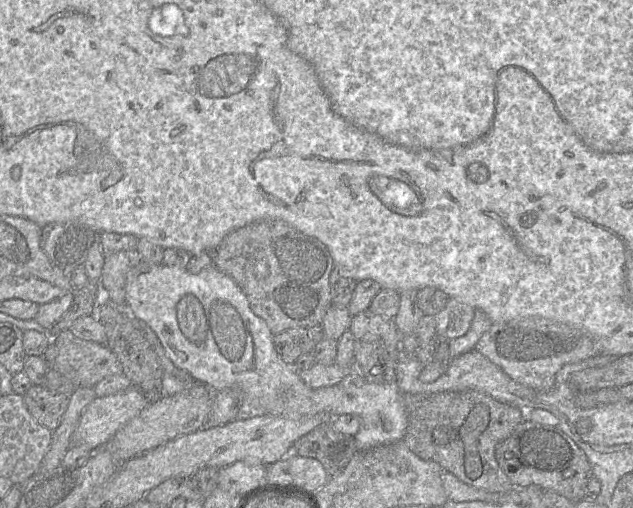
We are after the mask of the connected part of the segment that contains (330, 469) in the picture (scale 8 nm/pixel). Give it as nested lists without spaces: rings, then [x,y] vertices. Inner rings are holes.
[[[330,423],[301,436],[293,447],[297,455],[318,460],[329,478],[342,473],[358,451],[354,436],[334,430]]]

